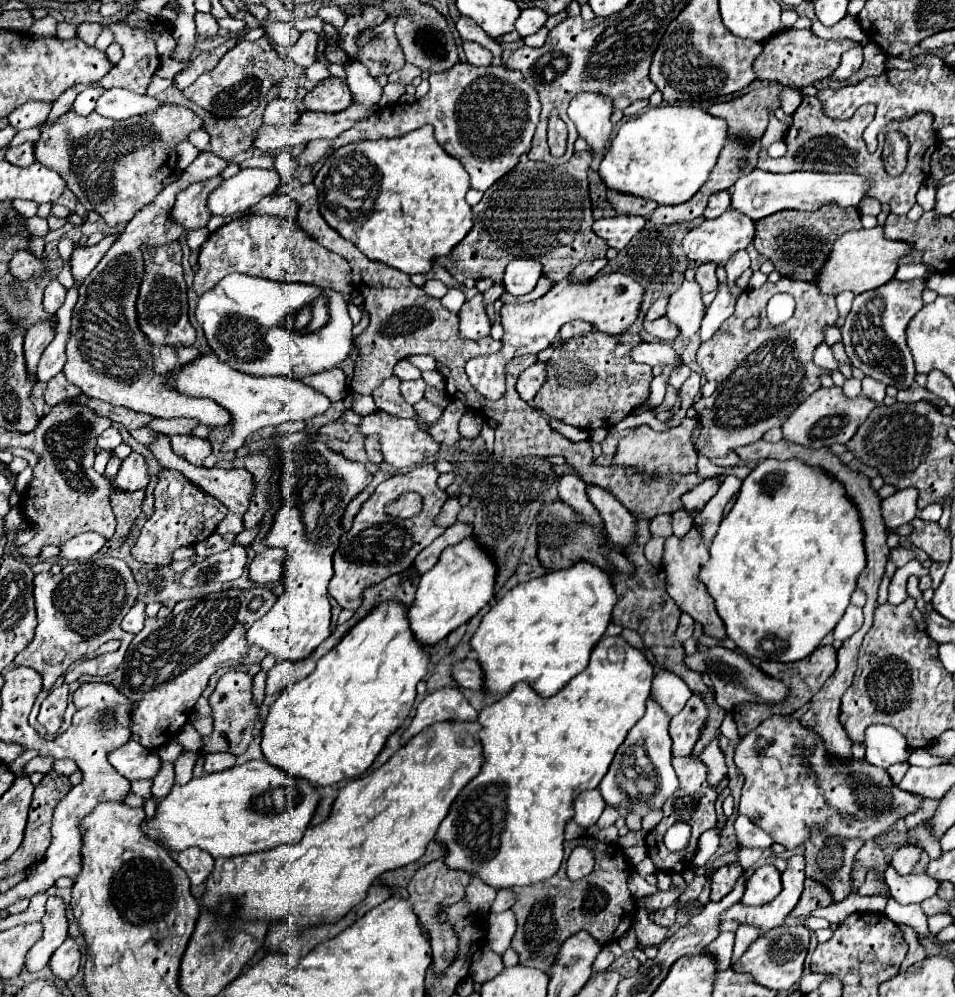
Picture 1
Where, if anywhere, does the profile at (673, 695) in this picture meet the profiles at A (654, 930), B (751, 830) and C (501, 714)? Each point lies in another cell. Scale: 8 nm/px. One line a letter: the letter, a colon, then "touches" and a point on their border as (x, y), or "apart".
A: apart
B: apart
C: touches (651, 684)

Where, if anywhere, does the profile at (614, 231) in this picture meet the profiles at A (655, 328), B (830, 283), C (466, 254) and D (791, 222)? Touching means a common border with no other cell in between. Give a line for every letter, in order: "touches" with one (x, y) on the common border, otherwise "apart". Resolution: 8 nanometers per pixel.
A: apart
B: apart
C: touches (598, 235)
D: apart

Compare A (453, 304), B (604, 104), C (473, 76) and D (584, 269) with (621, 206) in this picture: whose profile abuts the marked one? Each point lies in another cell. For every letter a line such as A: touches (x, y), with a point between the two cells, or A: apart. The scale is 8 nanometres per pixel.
A: apart
B: apart
C: apart
D: apart

